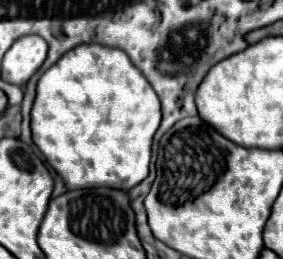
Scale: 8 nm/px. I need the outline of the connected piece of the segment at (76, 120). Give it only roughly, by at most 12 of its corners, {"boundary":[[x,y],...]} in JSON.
{"boundary":[[80,44],[38,80],[32,140],[68,190],[148,176],[160,100]]}

